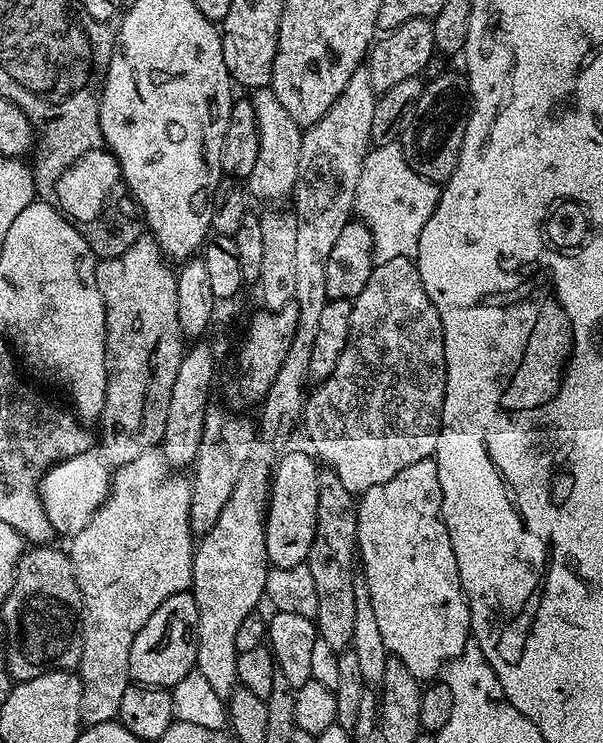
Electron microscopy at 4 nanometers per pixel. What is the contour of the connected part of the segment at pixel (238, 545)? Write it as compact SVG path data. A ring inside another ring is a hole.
M257 446L248 460L248 465L242 470L242 478L238 478L238 486L234 486L234 494L226 502L218 522L214 522L214 530L203 533L199 537L192 554L192 597L198 602L198 650L196 651L196 667L211 689L219 696L226 698L238 686L238 658L234 646L238 626L251 612L257 611L265 599L264 587L268 577L269 562L264 541L264 521L270 495L270 460L263 452L263 447Z

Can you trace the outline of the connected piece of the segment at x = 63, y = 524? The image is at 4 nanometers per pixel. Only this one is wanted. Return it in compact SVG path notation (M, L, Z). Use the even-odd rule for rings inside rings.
M89 450L60 464L53 464L51 470L40 478L38 493L46 518L50 518L53 533L60 532L71 538L90 522L90 518L104 505L104 500L112 488L112 472L104 457Z

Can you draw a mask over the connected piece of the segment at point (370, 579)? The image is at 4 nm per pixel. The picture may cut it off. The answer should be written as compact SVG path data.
M435 459L414 462L414 466L398 470L390 482L370 486L370 490L362 493L356 510L356 546L362 565L362 579L370 590L370 602L374 605L382 642L391 655L406 662L406 670L410 670L416 680L428 682L439 677L444 665L470 642L472 619L468 600L460 585L454 546L444 525L442 490Z

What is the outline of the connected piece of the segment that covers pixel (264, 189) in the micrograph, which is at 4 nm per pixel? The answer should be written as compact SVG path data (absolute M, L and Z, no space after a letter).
M271 87L257 88L251 93L252 113L256 119L256 137L258 138L258 154L254 158L254 170L246 178L246 188L260 200L284 200L287 201L292 194L292 187L296 184L298 174L298 158L302 154L303 131L294 118L290 118L290 113L282 107L282 102L272 93Z

